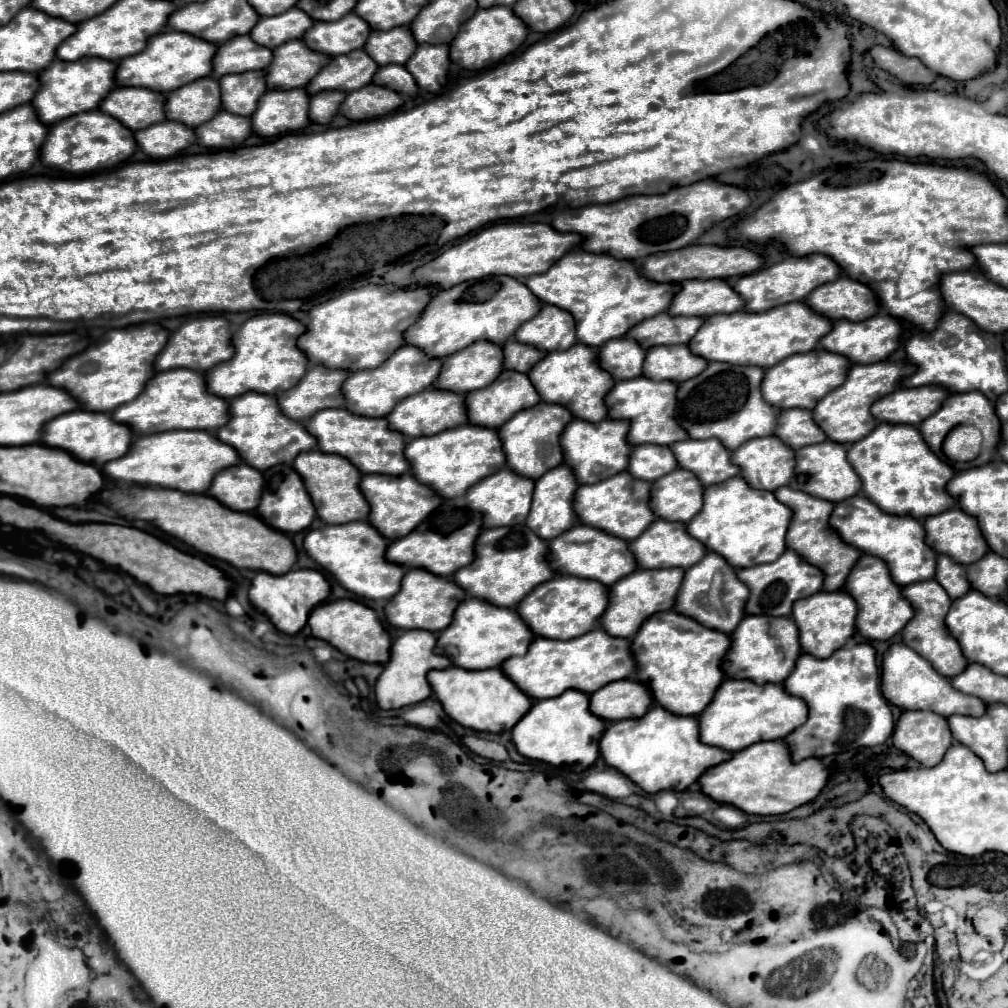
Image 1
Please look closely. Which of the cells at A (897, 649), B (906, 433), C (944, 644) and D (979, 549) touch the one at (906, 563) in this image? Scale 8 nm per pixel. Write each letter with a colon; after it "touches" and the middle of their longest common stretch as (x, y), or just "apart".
A: apart
B: touches (888, 512)
C: touches (917, 582)
D: touches (925, 541)

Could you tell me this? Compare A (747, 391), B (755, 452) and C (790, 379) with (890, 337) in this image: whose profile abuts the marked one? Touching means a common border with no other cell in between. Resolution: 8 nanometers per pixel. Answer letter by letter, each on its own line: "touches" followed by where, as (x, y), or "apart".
A: apart
B: apart
C: touches (836, 353)

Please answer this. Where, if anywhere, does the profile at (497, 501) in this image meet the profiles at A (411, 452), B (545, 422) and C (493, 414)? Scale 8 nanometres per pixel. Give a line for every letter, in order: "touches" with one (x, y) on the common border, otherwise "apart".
A: touches (481, 479)
B: touches (519, 475)
C: apart

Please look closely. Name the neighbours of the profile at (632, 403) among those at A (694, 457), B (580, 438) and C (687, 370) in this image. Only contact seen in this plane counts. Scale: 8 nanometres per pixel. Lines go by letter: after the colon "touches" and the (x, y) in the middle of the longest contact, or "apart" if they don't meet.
A: touches (677, 441)
B: touches (626, 430)
C: touches (659, 380)

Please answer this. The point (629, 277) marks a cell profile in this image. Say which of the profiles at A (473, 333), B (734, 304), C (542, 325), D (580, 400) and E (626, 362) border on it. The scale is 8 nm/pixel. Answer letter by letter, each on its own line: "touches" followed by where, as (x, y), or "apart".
A: touches (531, 292)
B: touches (673, 297)
C: touches (567, 312)
D: touches (586, 344)
E: touches (610, 340)

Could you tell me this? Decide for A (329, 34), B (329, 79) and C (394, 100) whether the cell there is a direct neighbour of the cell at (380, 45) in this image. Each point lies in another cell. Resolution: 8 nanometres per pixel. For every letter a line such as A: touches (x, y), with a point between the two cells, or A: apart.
A: touches (367, 39)
B: touches (371, 57)
C: apart

